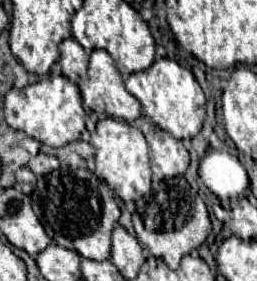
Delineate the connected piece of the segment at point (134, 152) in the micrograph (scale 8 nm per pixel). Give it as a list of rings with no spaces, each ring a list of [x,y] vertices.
[[[105,117],[97,123],[91,143],[95,147],[95,175],[105,181],[123,201],[137,201],[151,189],[149,145],[139,129],[127,125],[125,121]]]

